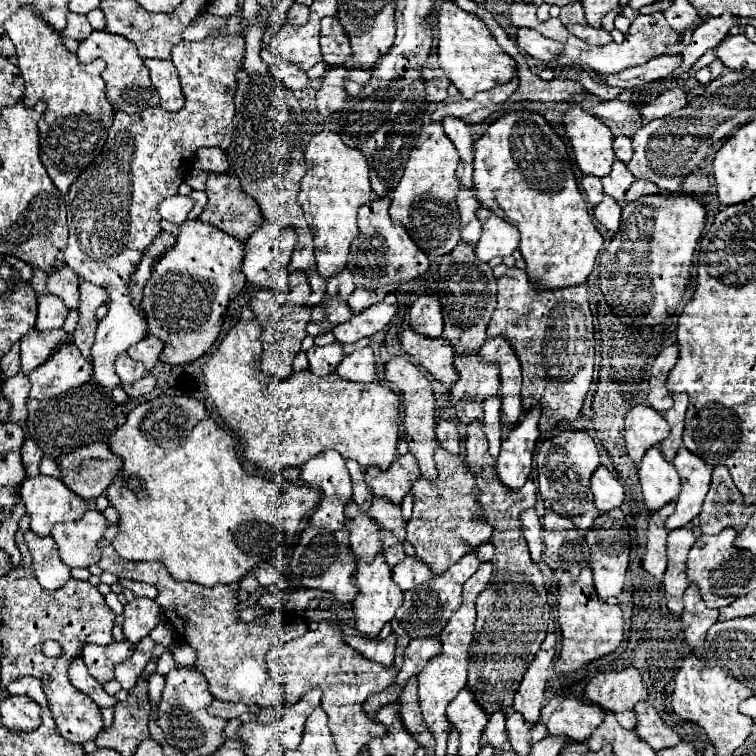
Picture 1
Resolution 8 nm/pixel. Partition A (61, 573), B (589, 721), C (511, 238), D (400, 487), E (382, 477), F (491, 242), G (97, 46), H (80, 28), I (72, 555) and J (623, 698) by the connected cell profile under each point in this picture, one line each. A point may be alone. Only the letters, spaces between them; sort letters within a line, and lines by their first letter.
A
B
C F
D E
G
H
I
J

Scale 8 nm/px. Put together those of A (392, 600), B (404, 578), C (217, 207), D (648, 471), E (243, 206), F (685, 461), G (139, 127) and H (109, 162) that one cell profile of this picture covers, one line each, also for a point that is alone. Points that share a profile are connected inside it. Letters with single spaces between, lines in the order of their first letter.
A
B
C E
D
F
G H

